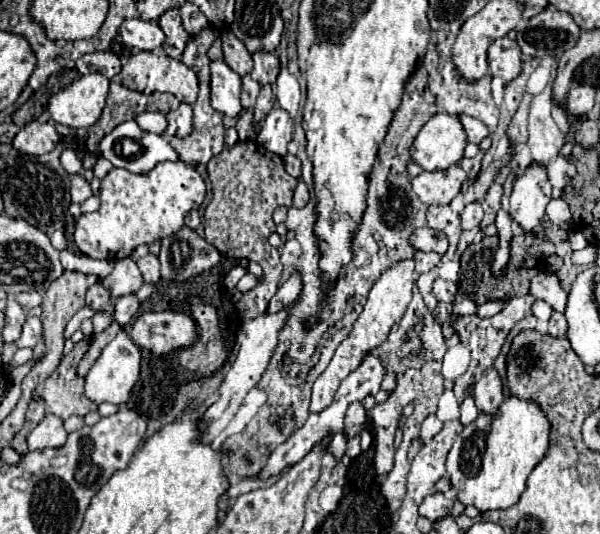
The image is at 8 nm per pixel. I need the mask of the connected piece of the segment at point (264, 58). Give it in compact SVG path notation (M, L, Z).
M255 52L253 54L253 72L251 78L259 84L273 84L279 74L279 58L269 52Z

